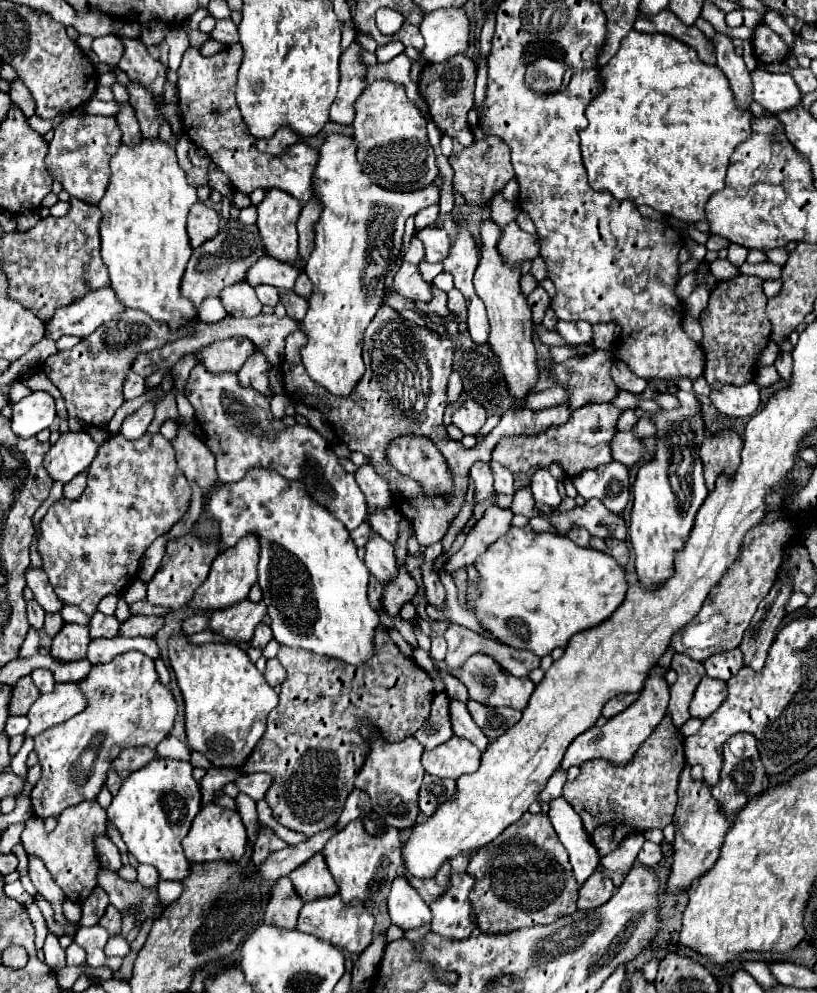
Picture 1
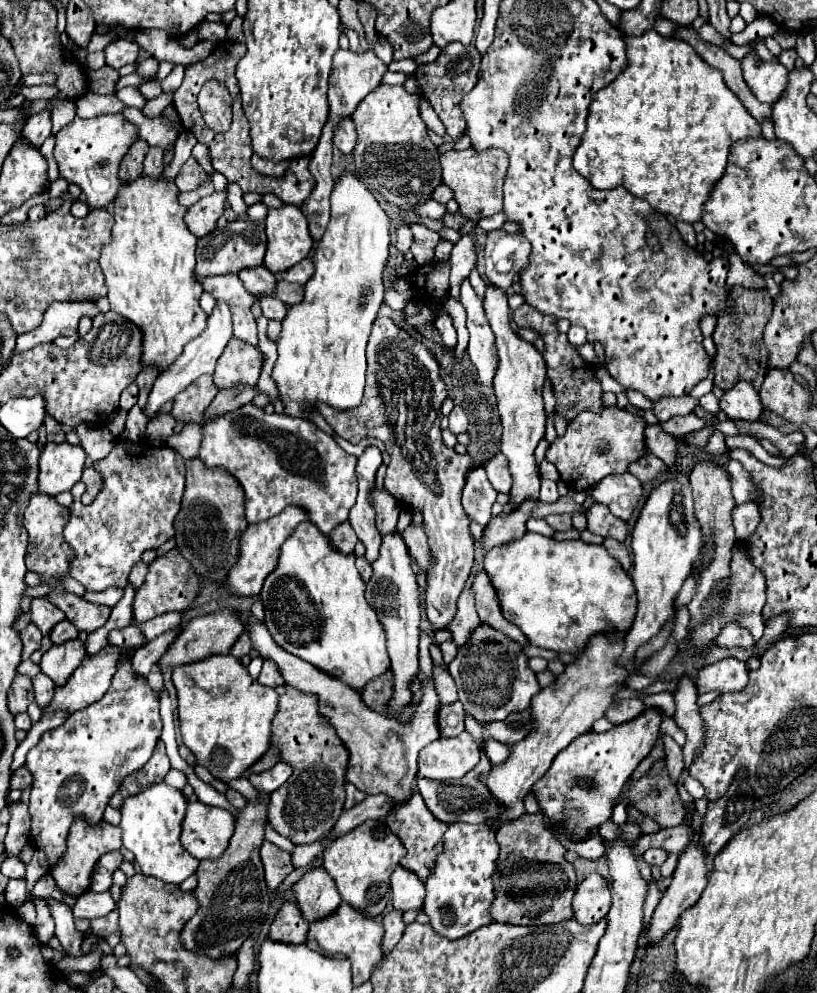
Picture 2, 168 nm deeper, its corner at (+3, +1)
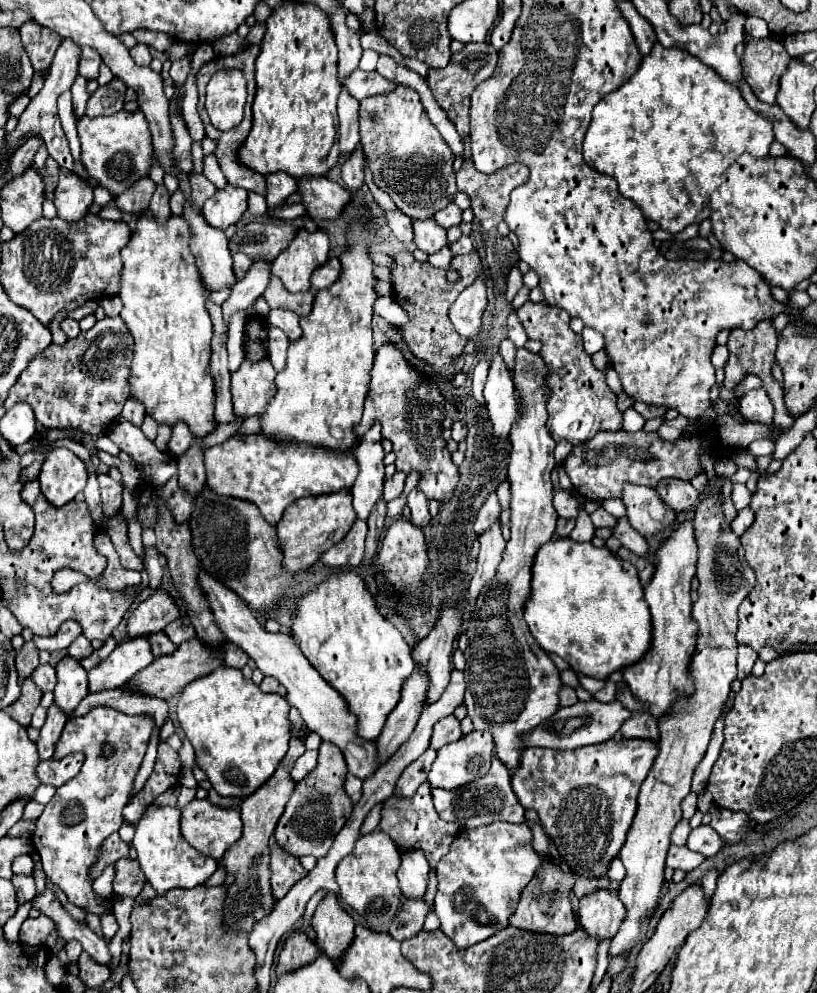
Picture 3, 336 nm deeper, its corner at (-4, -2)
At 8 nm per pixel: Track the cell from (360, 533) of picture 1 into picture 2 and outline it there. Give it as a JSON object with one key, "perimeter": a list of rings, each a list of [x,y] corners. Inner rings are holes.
{"perimeter":[[[348,521],[340,523],[332,533],[330,533],[330,541],[332,545],[342,551],[342,553],[354,553],[354,545],[356,545],[356,533],[354,529],[348,525]]]}

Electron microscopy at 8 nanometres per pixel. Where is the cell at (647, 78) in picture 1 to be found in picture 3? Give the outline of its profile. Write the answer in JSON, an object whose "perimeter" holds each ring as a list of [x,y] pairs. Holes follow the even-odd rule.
{"perimeter":[[[657,42],[651,54],[643,56],[633,78],[595,106],[583,142],[583,156],[591,168],[613,176],[619,184],[619,192],[633,200],[649,220],[677,234],[689,224],[699,224],[709,218],[709,194],[719,188],[723,172],[743,152],[765,158],[773,140],[769,120],[755,114],[735,86],[729,86],[713,68],[701,64],[701,60],[689,56],[683,48],[663,48]]]}

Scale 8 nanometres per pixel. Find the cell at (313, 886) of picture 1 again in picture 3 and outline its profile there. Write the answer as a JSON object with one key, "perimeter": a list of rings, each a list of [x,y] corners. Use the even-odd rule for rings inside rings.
{"perimeter":[[[329,892],[327,898],[323,898],[313,914],[311,924],[317,932],[315,944],[319,946],[321,954],[325,954],[329,960],[333,958],[333,964],[339,966],[337,960],[341,960],[341,952],[345,952],[345,948],[349,948],[349,944],[353,942],[355,922],[339,906],[335,894]]]}

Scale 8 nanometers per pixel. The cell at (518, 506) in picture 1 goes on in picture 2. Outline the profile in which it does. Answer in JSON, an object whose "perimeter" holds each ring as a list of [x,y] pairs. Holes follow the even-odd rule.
{"perimeter":[[[548,515],[546,523],[556,531],[570,531],[572,529],[572,517],[570,515]]]}

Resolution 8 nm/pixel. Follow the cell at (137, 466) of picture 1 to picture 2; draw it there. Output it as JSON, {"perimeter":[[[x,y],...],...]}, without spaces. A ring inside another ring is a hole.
{"perimeter":[[[116,441],[110,455],[94,461],[94,469],[102,477],[102,489],[90,505],[74,501],[70,505],[70,519],[64,527],[64,539],[72,547],[74,557],[70,559],[68,575],[86,587],[86,591],[104,591],[108,587],[124,589],[132,567],[140,561],[146,549],[158,549],[164,541],[174,537],[174,517],[180,509],[184,493],[184,461],[168,445],[148,447],[134,441]]]}

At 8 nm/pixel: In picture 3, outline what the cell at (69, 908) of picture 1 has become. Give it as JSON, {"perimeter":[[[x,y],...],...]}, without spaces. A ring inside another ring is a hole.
{"perimeter":[[[107,914],[107,916],[101,916],[101,926],[103,926],[103,934],[105,938],[113,938],[115,932],[119,930],[117,922],[115,922],[115,916],[113,914]]]}

